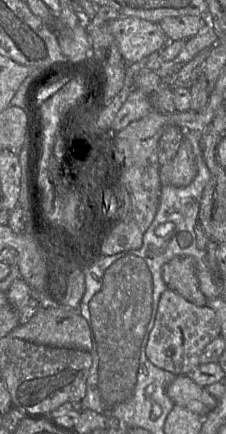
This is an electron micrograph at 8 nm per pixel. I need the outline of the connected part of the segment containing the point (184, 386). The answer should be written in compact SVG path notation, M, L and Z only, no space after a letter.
M178 375L166 388L166 394L174 404L205 417L209 408L202 401L203 387L196 384L189 375Z

